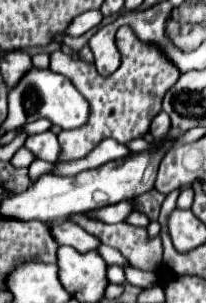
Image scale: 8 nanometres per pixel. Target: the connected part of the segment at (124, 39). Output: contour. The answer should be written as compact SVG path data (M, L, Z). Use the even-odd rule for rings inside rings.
M123 25L117 31L115 41L119 53L123 55L123 63L113 75L107 77L99 75L93 63L85 63L81 59L69 57L63 51L51 53L51 71L69 77L71 83L77 87L77 91L85 95L85 99L89 101L87 123L79 129L59 133L59 143L63 153L59 163L85 157L105 137L111 137L119 143L127 143L147 133L151 119L161 111L161 95L165 95L165 91L169 91L169 87L181 75L177 65L159 47L153 47L153 43L143 43L133 33L131 27Z

